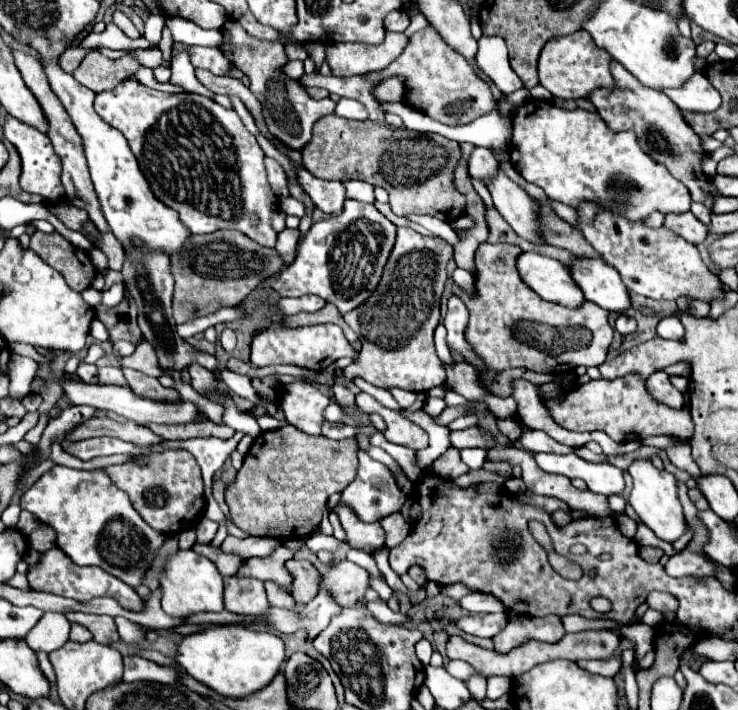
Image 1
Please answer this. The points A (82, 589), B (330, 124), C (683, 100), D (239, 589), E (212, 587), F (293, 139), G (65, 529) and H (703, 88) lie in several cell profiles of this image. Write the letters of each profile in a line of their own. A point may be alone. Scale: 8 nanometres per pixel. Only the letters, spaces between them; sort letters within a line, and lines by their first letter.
A
B
C H
D
E
F
G

